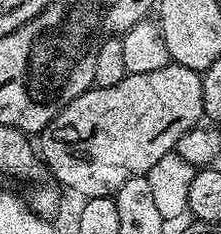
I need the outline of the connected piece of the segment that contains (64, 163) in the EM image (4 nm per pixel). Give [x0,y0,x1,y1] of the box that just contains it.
[38,63,204,199]

